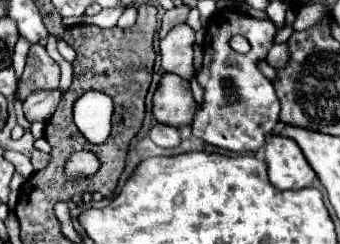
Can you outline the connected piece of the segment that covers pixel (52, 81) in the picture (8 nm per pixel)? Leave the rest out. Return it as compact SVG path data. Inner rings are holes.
M32 45L24 73L18 83L18 99L24 103L28 95L34 91L48 91L56 89L60 83L60 67L50 59L42 45Z

